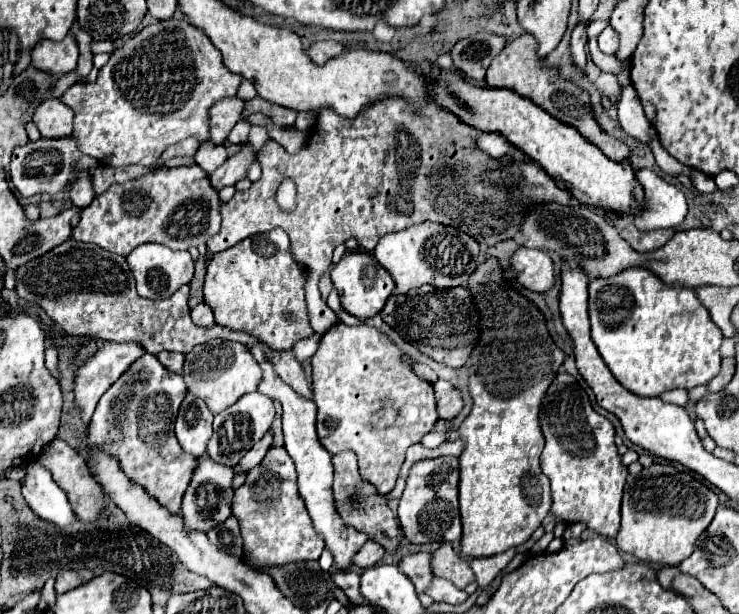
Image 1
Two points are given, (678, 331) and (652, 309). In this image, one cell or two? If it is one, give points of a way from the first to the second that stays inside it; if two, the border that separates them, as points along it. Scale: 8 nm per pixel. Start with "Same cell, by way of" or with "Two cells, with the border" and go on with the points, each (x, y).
Same cell, by way of (664, 319)

